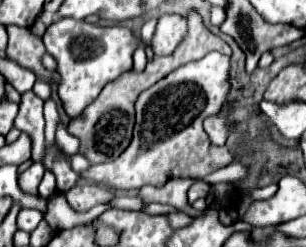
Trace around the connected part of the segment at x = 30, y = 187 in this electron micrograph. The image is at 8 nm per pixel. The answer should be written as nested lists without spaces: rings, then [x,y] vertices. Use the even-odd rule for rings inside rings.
[[[33,162],[25,172],[21,172],[21,174],[19,174],[19,186],[21,186],[21,192],[39,196],[37,186],[39,186],[39,182],[41,182],[41,178],[43,178],[43,172],[45,172],[43,162]]]

